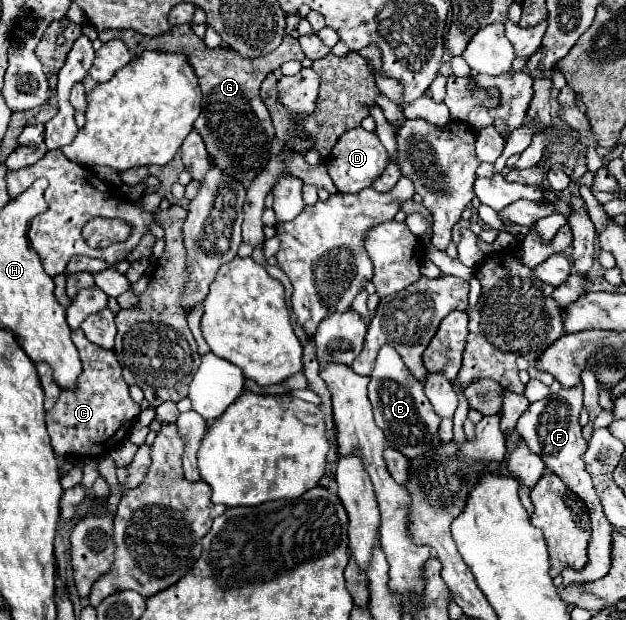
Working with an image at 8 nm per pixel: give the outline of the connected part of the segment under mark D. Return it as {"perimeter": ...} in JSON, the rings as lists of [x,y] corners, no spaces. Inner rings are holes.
{"perimeter":[[[353,127],[341,135],[341,141],[333,147],[331,155],[327,157],[327,173],[337,185],[341,193],[359,193],[365,187],[371,187],[371,183],[385,171],[389,163],[389,155],[385,147],[381,145],[379,137],[373,131],[365,131],[363,127]]]}

